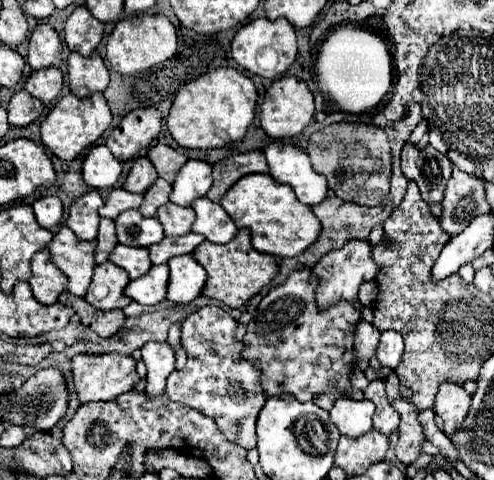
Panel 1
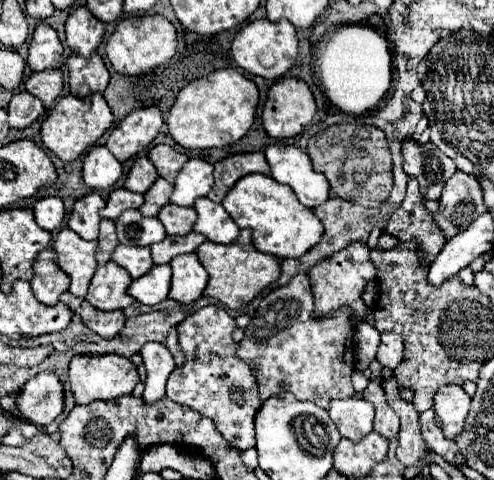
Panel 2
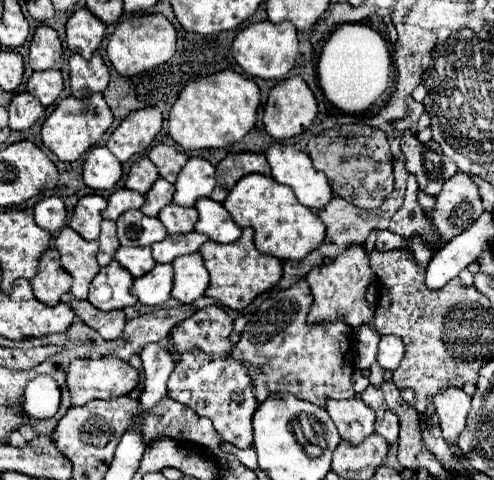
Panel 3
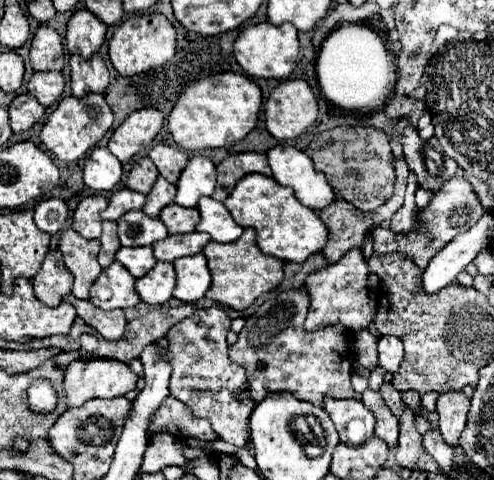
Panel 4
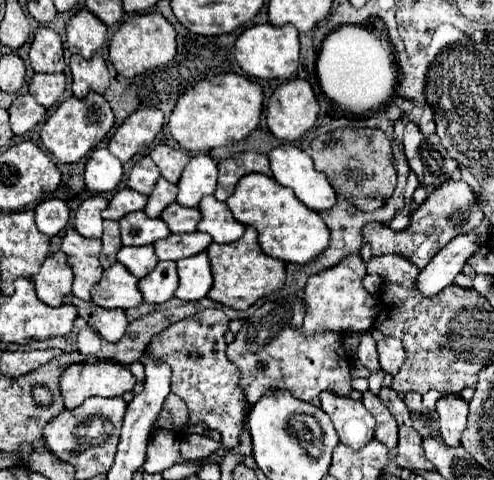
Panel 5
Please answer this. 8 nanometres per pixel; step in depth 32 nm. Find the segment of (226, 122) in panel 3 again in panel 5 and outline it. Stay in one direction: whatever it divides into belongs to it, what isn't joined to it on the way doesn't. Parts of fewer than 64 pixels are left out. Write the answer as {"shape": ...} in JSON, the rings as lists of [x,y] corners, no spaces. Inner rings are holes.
{"shape":[[[230,72],[218,78],[206,78],[178,98],[168,118],[168,128],[172,138],[190,152],[230,146],[246,138],[258,126],[262,100],[262,88],[256,82],[250,82],[246,76]]]}

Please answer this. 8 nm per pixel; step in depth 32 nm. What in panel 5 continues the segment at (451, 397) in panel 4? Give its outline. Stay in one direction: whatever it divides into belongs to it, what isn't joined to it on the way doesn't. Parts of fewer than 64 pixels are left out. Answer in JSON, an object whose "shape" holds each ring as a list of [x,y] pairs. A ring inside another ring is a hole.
{"shape":[[[444,394],[436,402],[440,414],[440,434],[448,446],[460,446],[460,434],[466,428],[468,402],[460,394]]]}

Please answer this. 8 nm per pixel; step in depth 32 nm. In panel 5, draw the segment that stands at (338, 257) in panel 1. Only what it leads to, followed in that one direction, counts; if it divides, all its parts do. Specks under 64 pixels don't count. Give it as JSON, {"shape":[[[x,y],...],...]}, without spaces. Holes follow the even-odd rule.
{"shape":[[[354,252],[346,256],[342,262],[336,264],[336,268],[326,268],[314,276],[308,278],[308,284],[304,288],[304,300],[306,300],[306,318],[304,318],[304,334],[316,334],[334,330],[340,334],[354,334],[368,330],[374,320],[378,308],[378,300],[366,292],[362,286],[362,280],[366,276],[366,264],[360,256],[360,252]]]}

